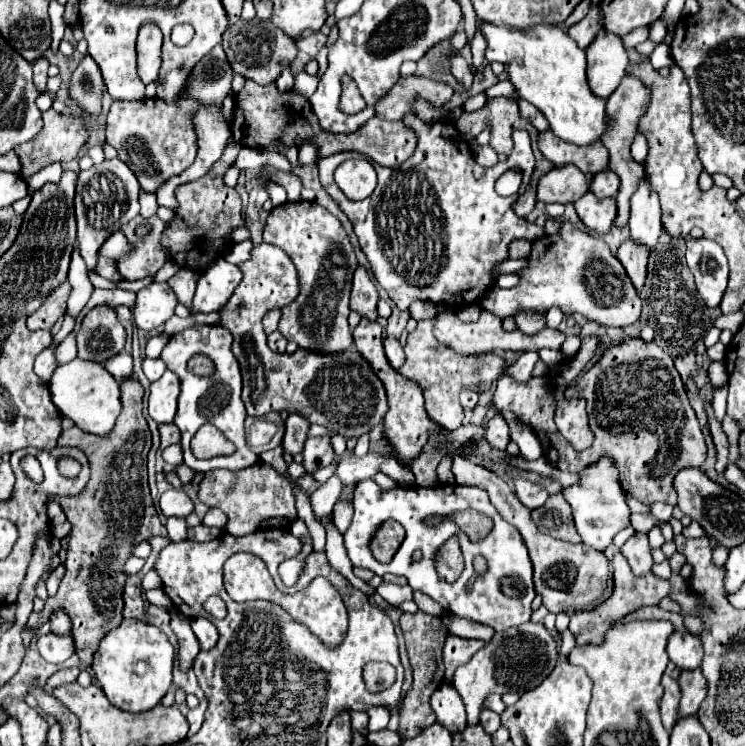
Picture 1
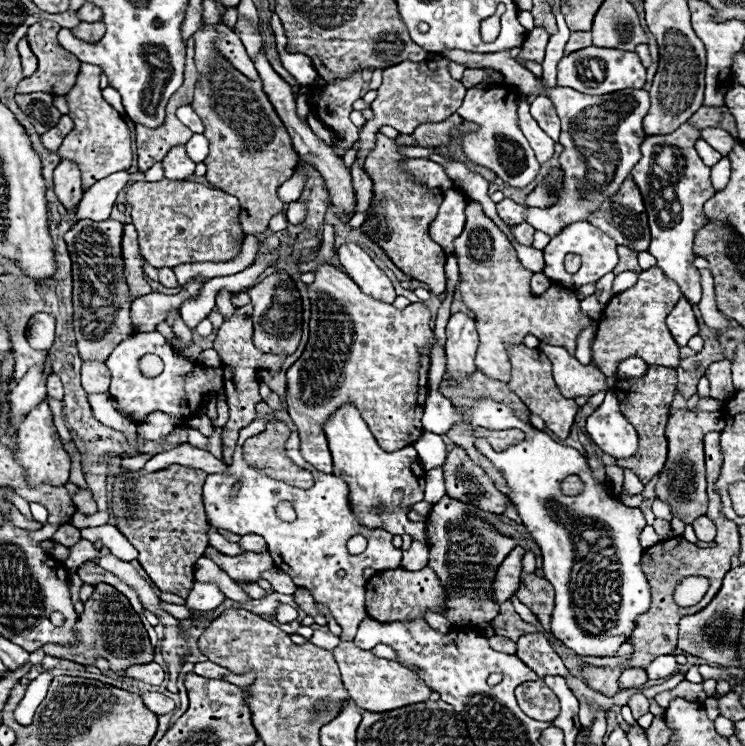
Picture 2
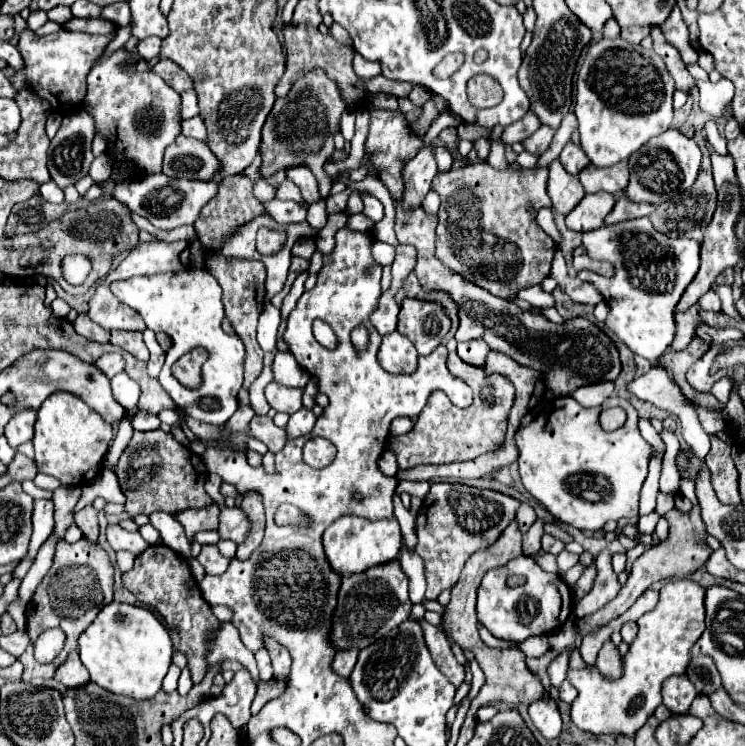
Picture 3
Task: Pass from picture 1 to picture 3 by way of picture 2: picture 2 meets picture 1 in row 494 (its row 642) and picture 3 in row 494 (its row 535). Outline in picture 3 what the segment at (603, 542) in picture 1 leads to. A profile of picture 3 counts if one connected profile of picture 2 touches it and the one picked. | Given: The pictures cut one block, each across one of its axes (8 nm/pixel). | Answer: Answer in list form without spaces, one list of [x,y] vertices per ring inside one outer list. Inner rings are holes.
[[[572,396],[554,398],[528,426],[518,428],[522,484],[558,522],[594,532],[608,520],[638,516],[640,488],[648,474],[652,446],[640,436],[634,406],[616,396],[606,400],[606,406],[620,404],[626,408],[628,420],[622,428],[610,432],[610,444],[606,444],[606,432],[598,424],[600,408],[584,408]],[[608,492],[618,494],[618,502],[610,502]]]

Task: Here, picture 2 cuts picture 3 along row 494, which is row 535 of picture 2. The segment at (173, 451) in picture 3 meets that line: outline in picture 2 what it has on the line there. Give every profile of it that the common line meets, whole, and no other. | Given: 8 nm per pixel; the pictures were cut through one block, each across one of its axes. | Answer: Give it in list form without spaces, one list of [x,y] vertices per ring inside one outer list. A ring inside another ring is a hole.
[[[172,464],[166,470],[154,472],[154,474],[142,474],[142,472],[116,472],[114,480],[114,498],[112,498],[112,518],[116,518],[116,526],[120,532],[134,544],[138,550],[138,562],[144,566],[152,582],[162,592],[172,592],[182,598],[186,598],[194,586],[194,562],[202,556],[208,544],[208,530],[212,528],[204,514],[202,504],[202,486],[206,480],[204,470]]]

